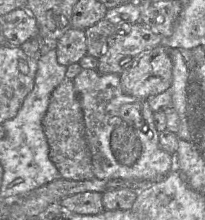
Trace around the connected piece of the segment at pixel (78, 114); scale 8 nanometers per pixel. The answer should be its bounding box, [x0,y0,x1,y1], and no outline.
[42,78,94,181]

